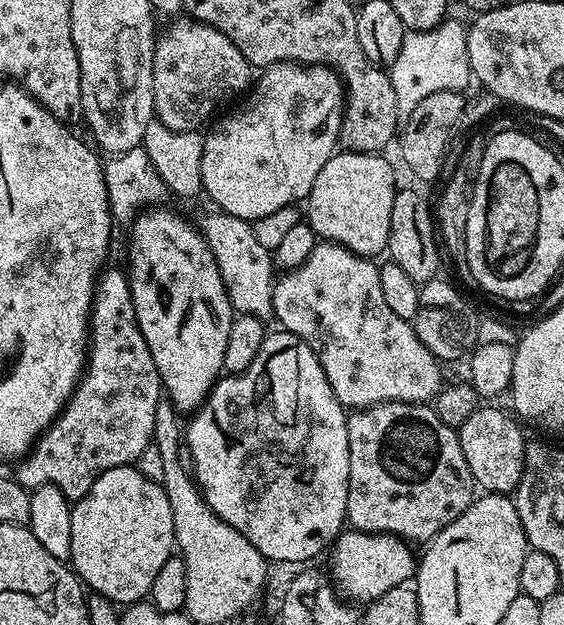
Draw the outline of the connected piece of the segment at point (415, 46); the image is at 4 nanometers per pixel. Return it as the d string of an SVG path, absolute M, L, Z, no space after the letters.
M447 19L432 30L405 32L398 57L388 69L402 121L408 119L419 101L424 101L430 93L465 90L464 87L472 81L467 39L465 24L454 19Z

